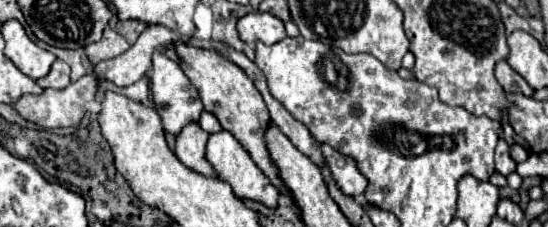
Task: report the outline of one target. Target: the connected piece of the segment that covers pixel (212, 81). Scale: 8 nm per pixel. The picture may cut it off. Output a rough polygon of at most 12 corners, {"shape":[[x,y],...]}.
{"shape":[[176,41],[182,71],[204,107],[286,191],[270,161],[270,121],[238,65]]}

